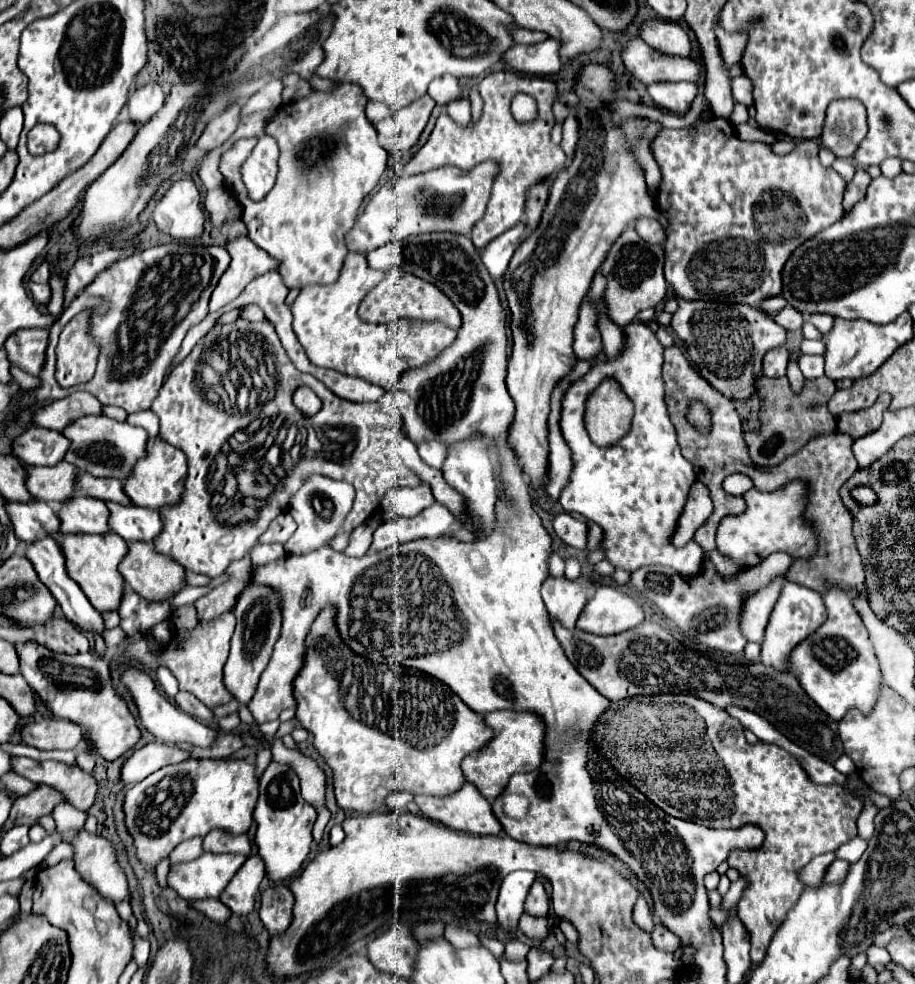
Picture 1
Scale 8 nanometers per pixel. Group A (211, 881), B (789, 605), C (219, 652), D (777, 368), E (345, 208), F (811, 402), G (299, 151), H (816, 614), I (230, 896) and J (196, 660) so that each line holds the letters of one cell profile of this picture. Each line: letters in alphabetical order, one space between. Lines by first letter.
A
B H
C J
D
E G
F
I

